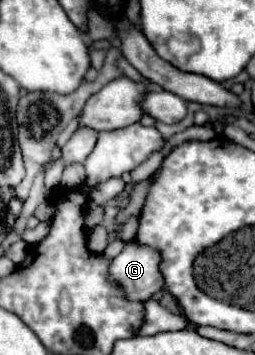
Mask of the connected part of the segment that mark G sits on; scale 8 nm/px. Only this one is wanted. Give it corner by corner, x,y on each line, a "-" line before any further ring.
131,241
111,261
107,279
109,283
117,285
129,301
145,303
163,287
159,261
161,259
157,251

